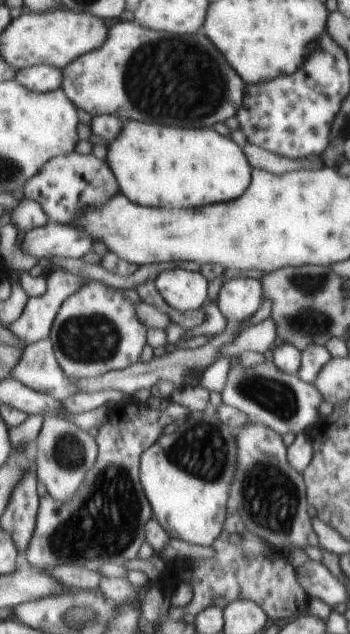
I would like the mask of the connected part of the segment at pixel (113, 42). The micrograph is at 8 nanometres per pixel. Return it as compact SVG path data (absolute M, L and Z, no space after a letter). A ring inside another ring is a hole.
M135 19L132 21L121 21L116 23L109 30L109 37L107 37L107 41L105 41L105 45L103 45L101 49L78 57L63 70L53 65L40 65L25 68L19 70L16 80L19 81L21 85L27 87L29 91L33 92L47 93L50 91L59 91L59 89L63 88L65 93L69 96L69 99L71 99L79 109L83 109L83 111L90 113L92 117L97 115L112 115L119 117L119 119L124 122L137 120L155 123L155 121L157 121L157 95L161 95L161 125L185 125L185 127L212 127L215 123L225 123L227 119L236 115L235 111L237 111L237 107L241 105L241 100L244 99L245 93L244 81L241 81L241 77L233 71L233 68L230 65L225 63L225 59L221 57L220 50L205 37L202 28L192 34L171 34L169 32L147 29L147 27L144 27Z

